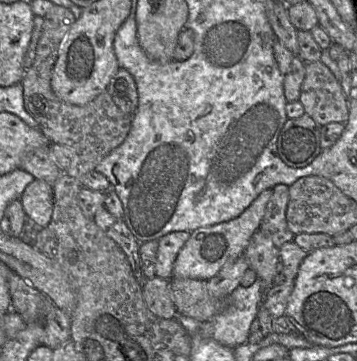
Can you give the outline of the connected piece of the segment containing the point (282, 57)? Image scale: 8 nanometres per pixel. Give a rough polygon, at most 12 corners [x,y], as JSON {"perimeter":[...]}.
{"perimeter":[[278,40],[273,51],[286,101],[299,101],[305,62]]}

